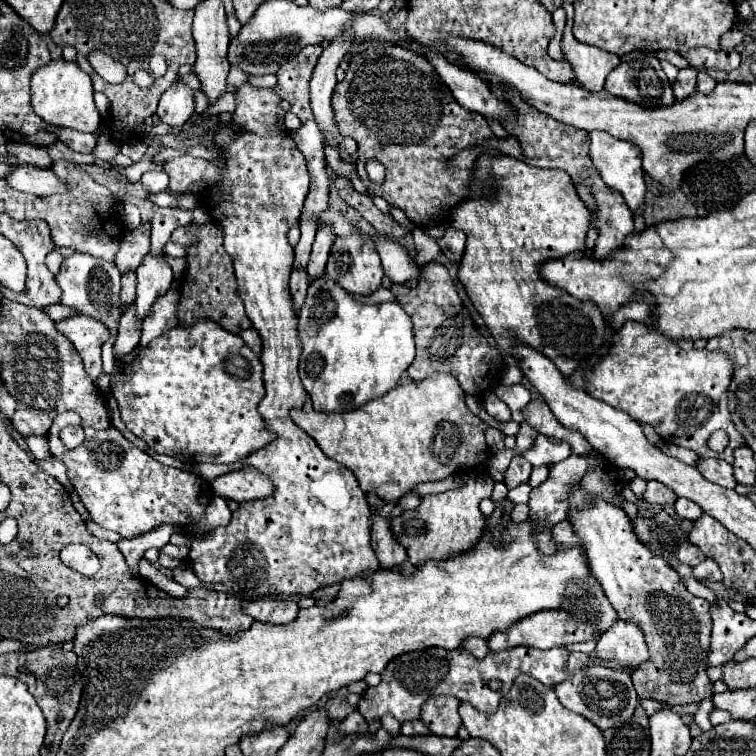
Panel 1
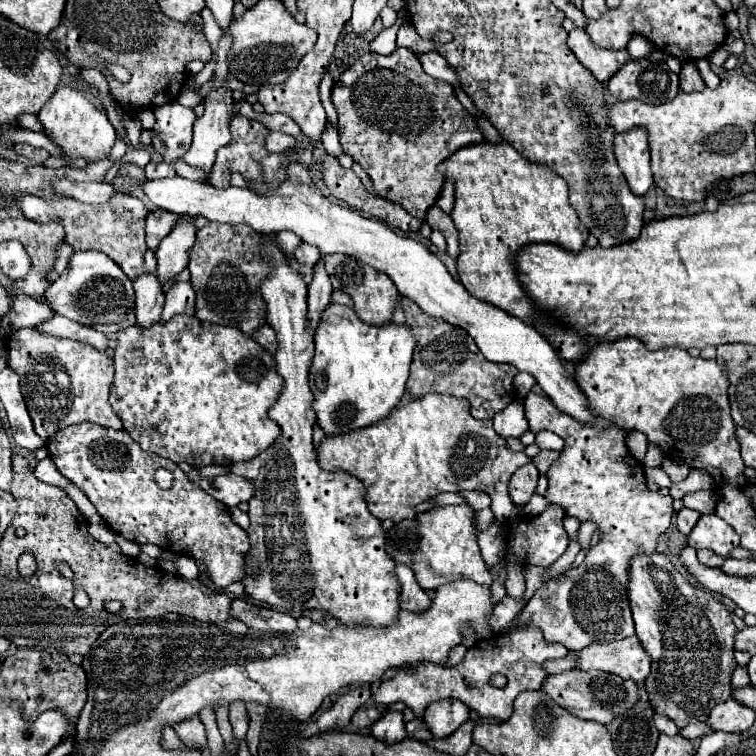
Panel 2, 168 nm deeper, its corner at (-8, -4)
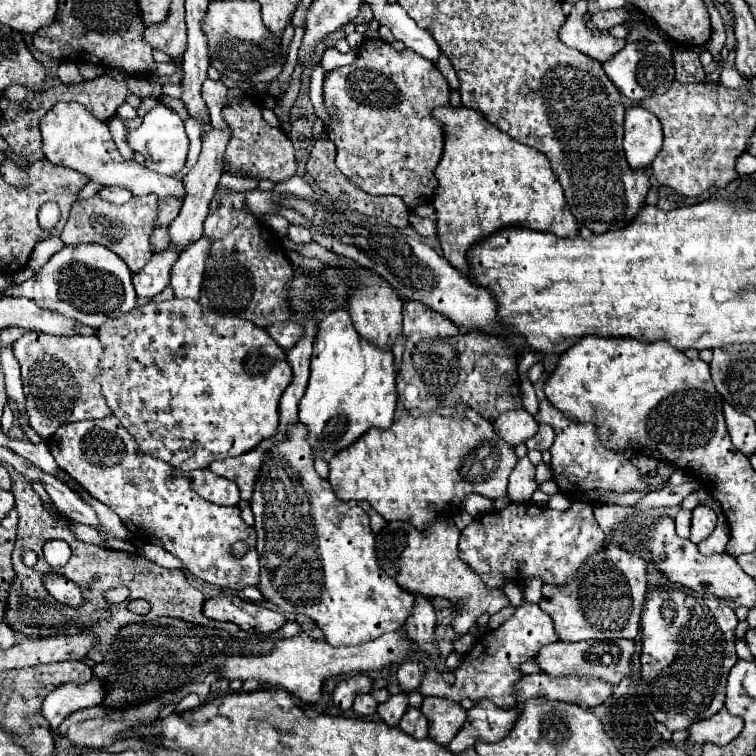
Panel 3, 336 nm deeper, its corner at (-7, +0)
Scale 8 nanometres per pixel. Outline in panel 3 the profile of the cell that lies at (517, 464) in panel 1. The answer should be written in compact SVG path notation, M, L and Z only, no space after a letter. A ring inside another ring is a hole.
M528 457L518 459L508 481L508 497L512 499L512 503L528 503L536 487L538 483L534 479L534 465Z

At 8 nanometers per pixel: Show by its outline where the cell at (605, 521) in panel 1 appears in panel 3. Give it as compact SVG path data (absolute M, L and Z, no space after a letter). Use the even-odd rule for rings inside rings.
M670 585L662 589L650 589L642 609L642 679L638 683L638 695L644 699L648 711L652 711L658 723L664 723L670 731L684 731L698 719L708 719L724 707L726 679L734 663L738 661L734 651L734 629L738 619L734 609L724 605L716 597L696 597L684 589Z

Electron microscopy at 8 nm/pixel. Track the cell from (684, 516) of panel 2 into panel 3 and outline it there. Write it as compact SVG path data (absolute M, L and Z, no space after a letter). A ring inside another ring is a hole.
M682 509L682 511L676 515L676 533L678 533L680 537L684 537L684 539L690 537L690 517L692 517L692 513L686 511L686 509Z

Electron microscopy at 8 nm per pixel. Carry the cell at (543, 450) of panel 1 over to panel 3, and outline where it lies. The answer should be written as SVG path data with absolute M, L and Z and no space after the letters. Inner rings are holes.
M458 403L456 415L426 415L426 417L402 417L394 421L388 429L370 429L356 443L340 451L330 465L330 485L338 499L342 501L366 501L370 507L382 515L386 521L406 521L416 529L424 531L436 517L450 517L452 511L446 507L460 507L464 495L478 493L488 499L498 499L506 495L508 475L512 473L518 457L514 449L504 443L492 429L492 423L482 419L480 413L468 409L468 405Z

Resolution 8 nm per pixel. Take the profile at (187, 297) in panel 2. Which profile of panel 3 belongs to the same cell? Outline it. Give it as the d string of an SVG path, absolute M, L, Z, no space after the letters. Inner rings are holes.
M204 237L192 243L188 251L180 253L180 259L174 265L172 279L170 279L170 287L174 289L174 295L178 299L200 297L200 287L202 287L202 277L204 277L204 267L206 267L204 263L208 255L210 255L210 247L208 247L208 239Z

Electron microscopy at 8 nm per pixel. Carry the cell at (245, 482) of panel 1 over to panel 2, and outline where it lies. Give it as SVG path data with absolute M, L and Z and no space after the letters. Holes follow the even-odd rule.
M180 463L179 467L197 483L201 489L205 489L209 495L213 495L217 501L225 503L227 507L239 505L249 501L255 495L255 485L249 479L243 479L239 475L219 475L219 477L199 477L197 469L193 469L187 463Z

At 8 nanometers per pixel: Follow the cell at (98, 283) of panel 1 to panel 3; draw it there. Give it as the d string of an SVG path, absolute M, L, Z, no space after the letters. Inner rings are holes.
M66 245L58 251L34 277L8 289L4 295L10 297L28 297L38 307L56 311L68 319L80 321L98 329L108 319L120 317L136 307L136 291L132 285L132 273L128 267L102 245Z

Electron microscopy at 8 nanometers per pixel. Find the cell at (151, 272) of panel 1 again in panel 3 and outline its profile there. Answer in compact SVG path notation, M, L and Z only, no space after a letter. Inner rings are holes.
M212 129L210 133L206 133L206 135L202 137L202 153L200 153L200 159L198 159L198 163L190 169L188 177L184 179L184 185L186 185L186 191L188 191L188 199L184 199L184 205L182 205L180 215L178 215L178 217L172 221L172 225L168 227L168 229L170 229L170 245L174 245L178 251L184 251L190 243L194 243L196 239L202 237L204 219L206 219L206 215L208 215L210 201L212 201L214 191L216 191L216 187L218 187L220 175L224 173L224 151L226 151L226 145L228 145L230 137L232 137L230 129L228 129L228 131Z

